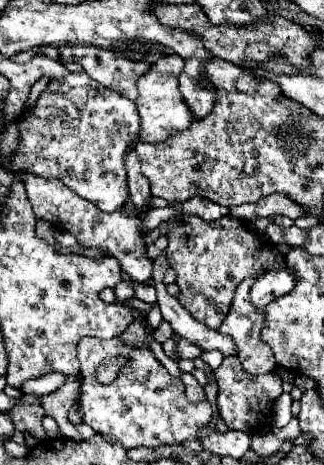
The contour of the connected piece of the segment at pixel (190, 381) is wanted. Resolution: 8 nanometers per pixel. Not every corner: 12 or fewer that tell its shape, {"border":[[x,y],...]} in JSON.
{"border":[[182,374],[190,402],[206,400],[204,387],[192,374]]}

